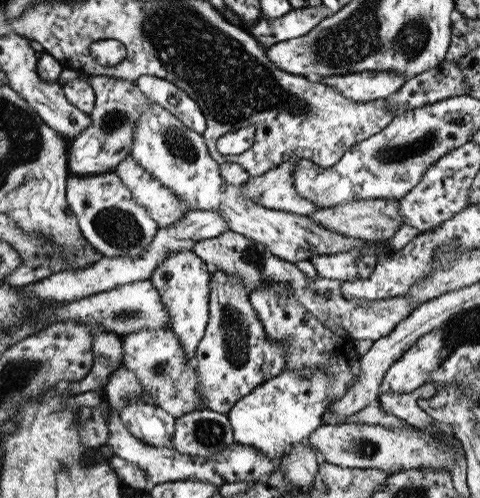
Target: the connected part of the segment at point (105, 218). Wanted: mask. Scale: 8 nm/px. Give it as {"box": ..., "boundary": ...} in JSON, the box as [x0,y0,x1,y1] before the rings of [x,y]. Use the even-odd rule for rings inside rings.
{"box":[67,173,161,258],"boundary":[[[116,173],[71,175],[67,179],[67,203],[77,218],[83,237],[94,250],[107,258],[133,257],[141,254],[161,229],[147,213],[144,205],[137,205],[129,188]]]}

